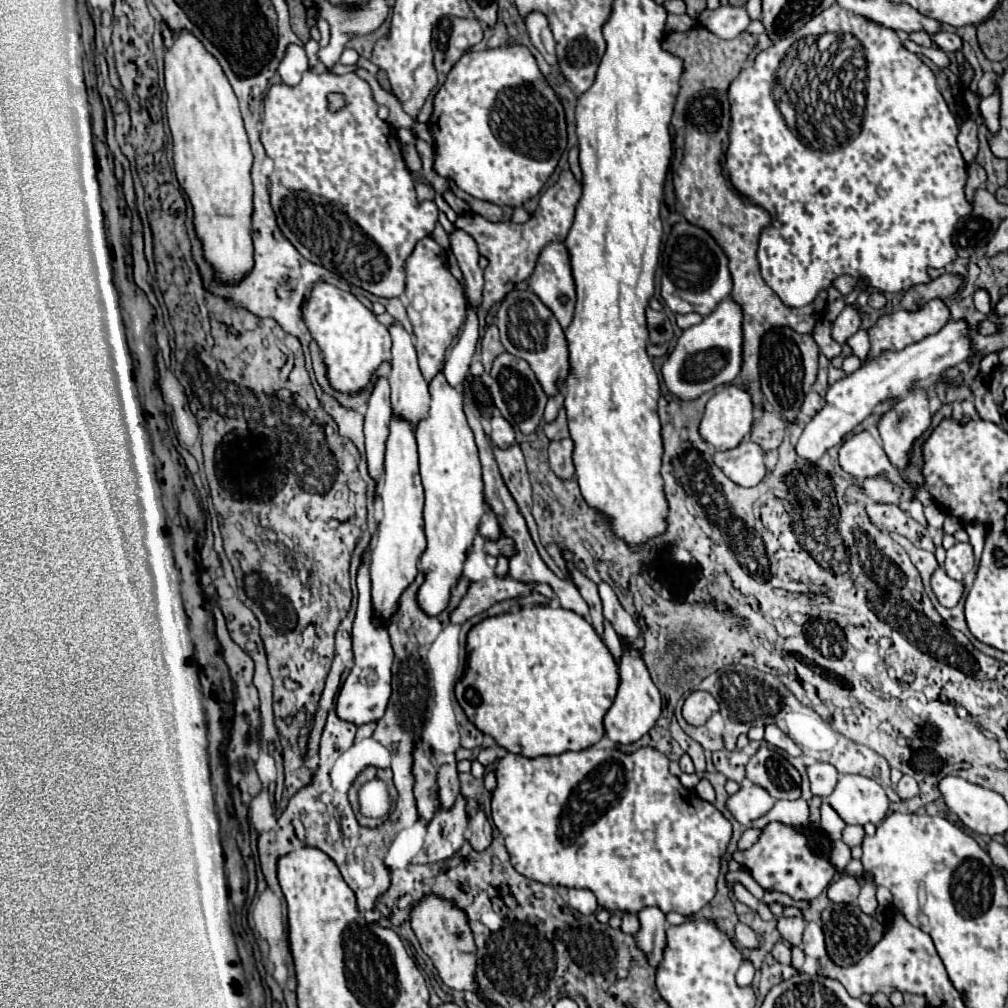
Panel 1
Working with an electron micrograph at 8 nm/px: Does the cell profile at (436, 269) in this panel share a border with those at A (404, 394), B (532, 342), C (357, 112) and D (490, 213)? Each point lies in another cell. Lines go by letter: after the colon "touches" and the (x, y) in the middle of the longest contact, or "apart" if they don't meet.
A: touches (417, 359)
B: apart
C: touches (405, 261)
D: apart

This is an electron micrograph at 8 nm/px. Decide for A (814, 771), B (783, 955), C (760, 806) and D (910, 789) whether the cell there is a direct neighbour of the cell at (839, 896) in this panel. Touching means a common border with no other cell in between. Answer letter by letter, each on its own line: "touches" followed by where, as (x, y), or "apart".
A: apart
B: apart
C: apart
D: apart

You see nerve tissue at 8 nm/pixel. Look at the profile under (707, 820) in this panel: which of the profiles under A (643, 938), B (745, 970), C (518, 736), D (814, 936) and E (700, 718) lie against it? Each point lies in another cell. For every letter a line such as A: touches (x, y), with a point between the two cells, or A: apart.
A: touches (655, 906)
B: apart
C: touches (545, 754)
D: apart
E: apart

